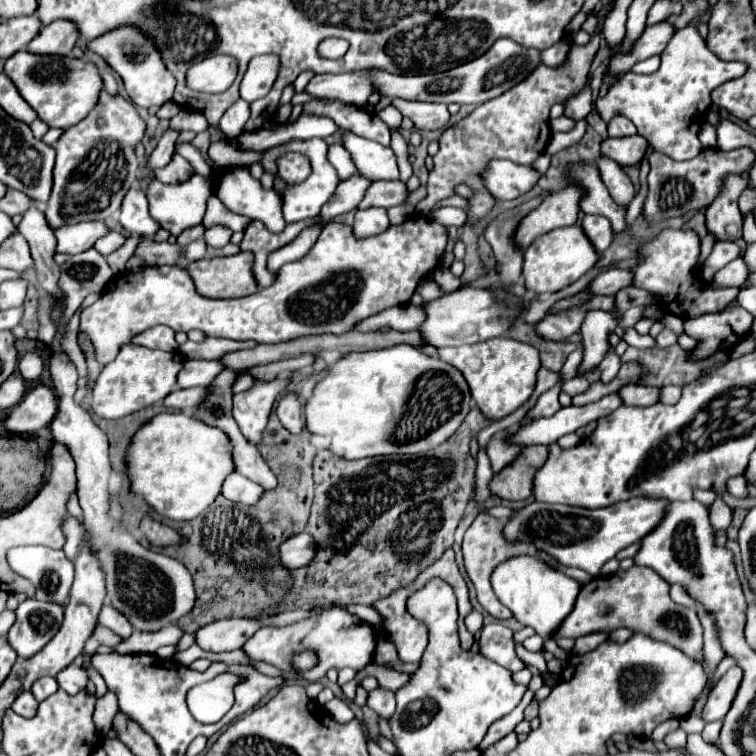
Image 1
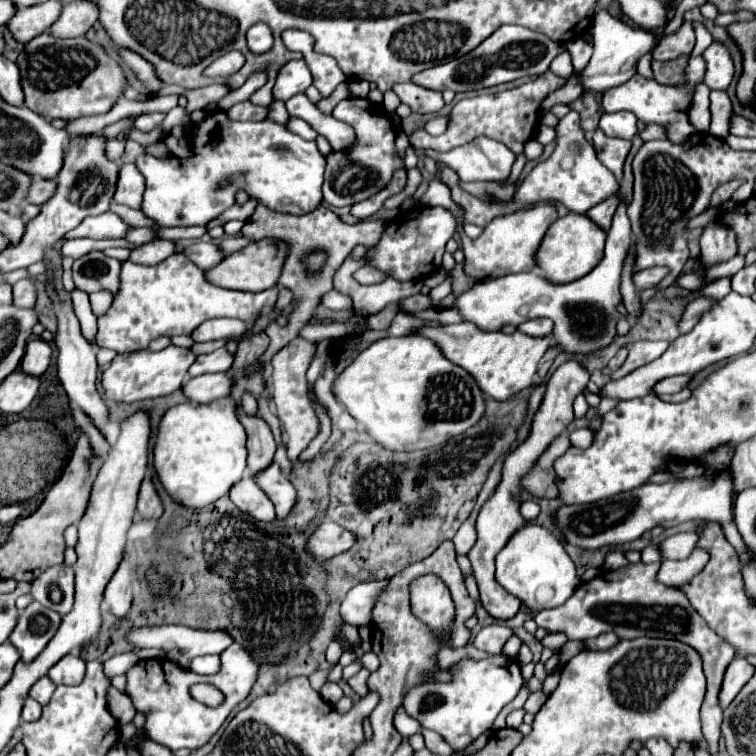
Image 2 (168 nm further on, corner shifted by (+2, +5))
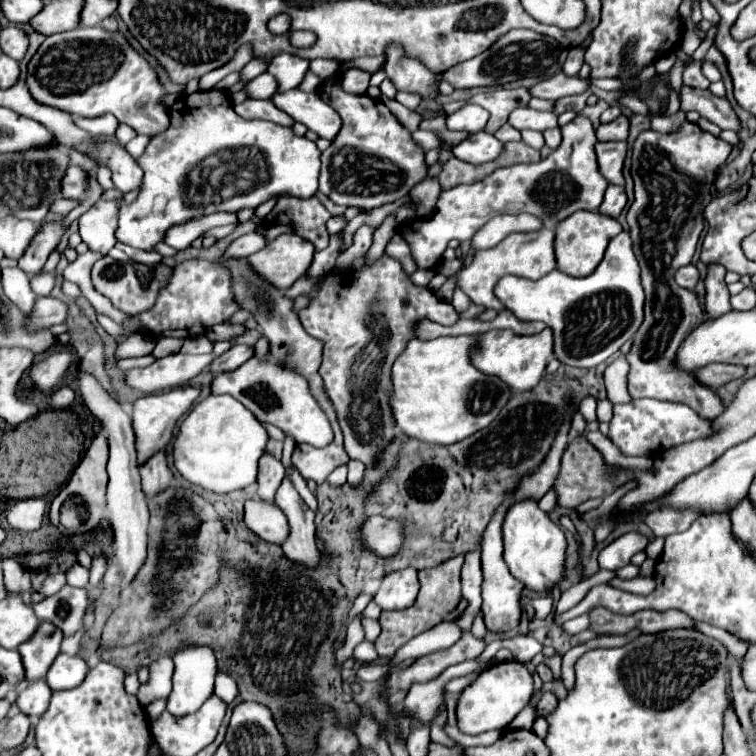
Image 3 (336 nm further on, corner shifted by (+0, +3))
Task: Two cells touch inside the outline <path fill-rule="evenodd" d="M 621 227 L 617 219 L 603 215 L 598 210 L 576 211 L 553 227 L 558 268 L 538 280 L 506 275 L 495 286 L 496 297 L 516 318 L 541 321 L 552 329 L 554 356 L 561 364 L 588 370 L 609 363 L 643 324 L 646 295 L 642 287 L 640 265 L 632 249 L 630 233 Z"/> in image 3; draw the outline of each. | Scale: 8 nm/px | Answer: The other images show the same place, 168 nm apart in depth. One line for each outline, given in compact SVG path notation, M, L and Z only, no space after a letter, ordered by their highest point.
M576 211L567 219L560 221L554 230L554 251L558 269L573 277L587 277L601 263L608 243L624 231L619 221L600 211Z
M626 230L608 243L601 263L587 277L566 275L558 268L538 280L506 275L497 282L494 293L516 318L541 321L552 329L554 356L561 364L585 370L609 363L619 355L621 346L632 340L644 321L646 295Z

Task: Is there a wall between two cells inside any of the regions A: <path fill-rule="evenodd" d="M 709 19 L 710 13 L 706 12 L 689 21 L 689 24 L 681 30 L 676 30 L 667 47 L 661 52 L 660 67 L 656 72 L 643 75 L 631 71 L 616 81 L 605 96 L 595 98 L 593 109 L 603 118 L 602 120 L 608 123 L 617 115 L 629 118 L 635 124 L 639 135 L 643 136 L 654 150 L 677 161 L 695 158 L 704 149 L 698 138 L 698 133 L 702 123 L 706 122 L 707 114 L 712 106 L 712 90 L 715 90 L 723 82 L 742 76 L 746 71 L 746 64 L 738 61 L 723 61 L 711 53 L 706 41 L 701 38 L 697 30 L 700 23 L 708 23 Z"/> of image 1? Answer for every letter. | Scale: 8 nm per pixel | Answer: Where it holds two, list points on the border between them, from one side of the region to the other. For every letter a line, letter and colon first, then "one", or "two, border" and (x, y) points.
A: one

